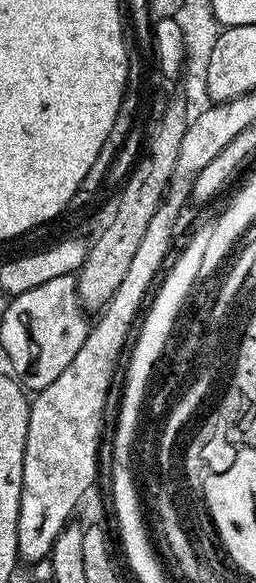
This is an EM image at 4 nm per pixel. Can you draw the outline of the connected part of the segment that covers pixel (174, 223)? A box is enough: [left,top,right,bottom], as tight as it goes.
[16,104,240,566]

